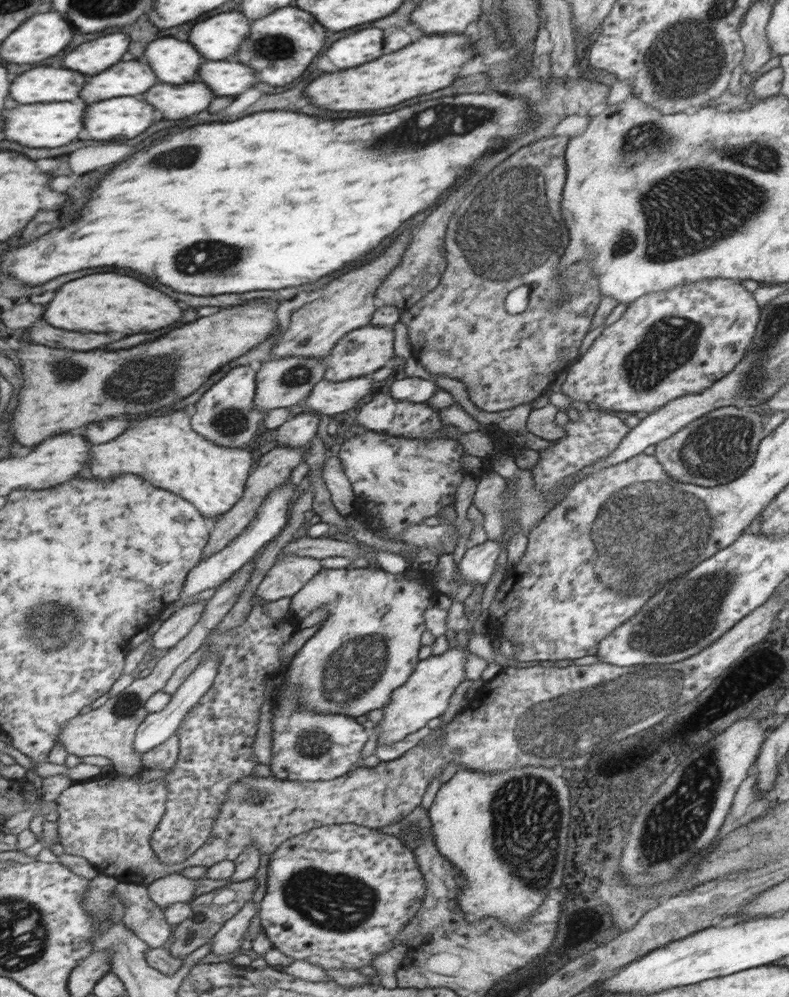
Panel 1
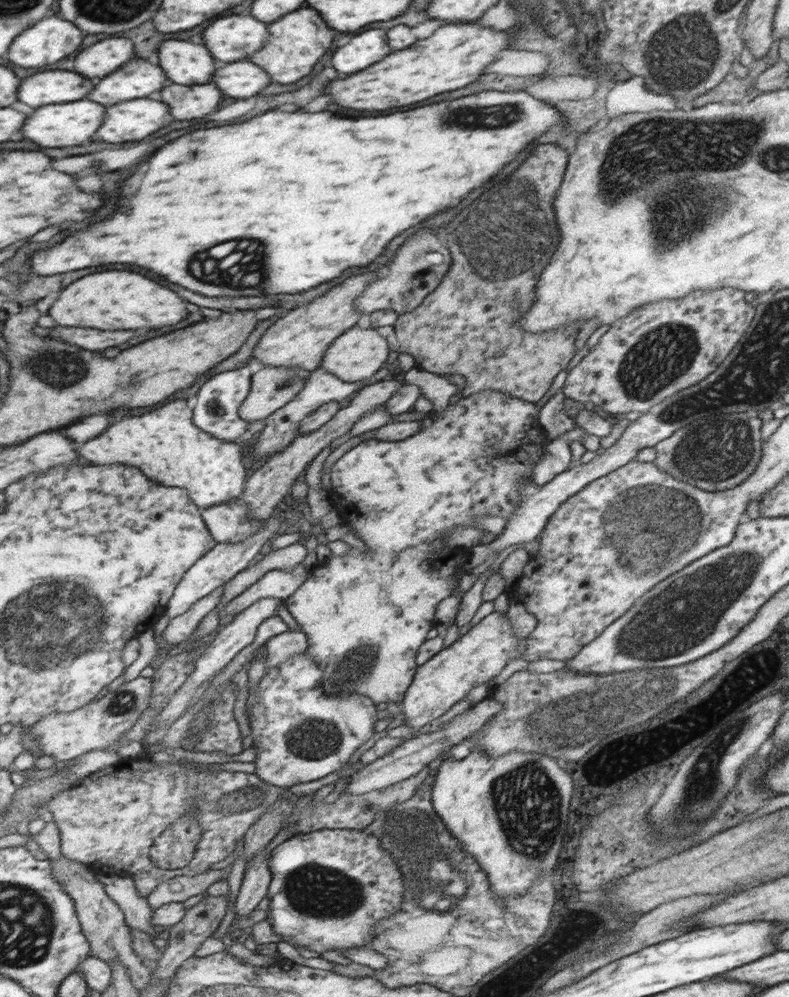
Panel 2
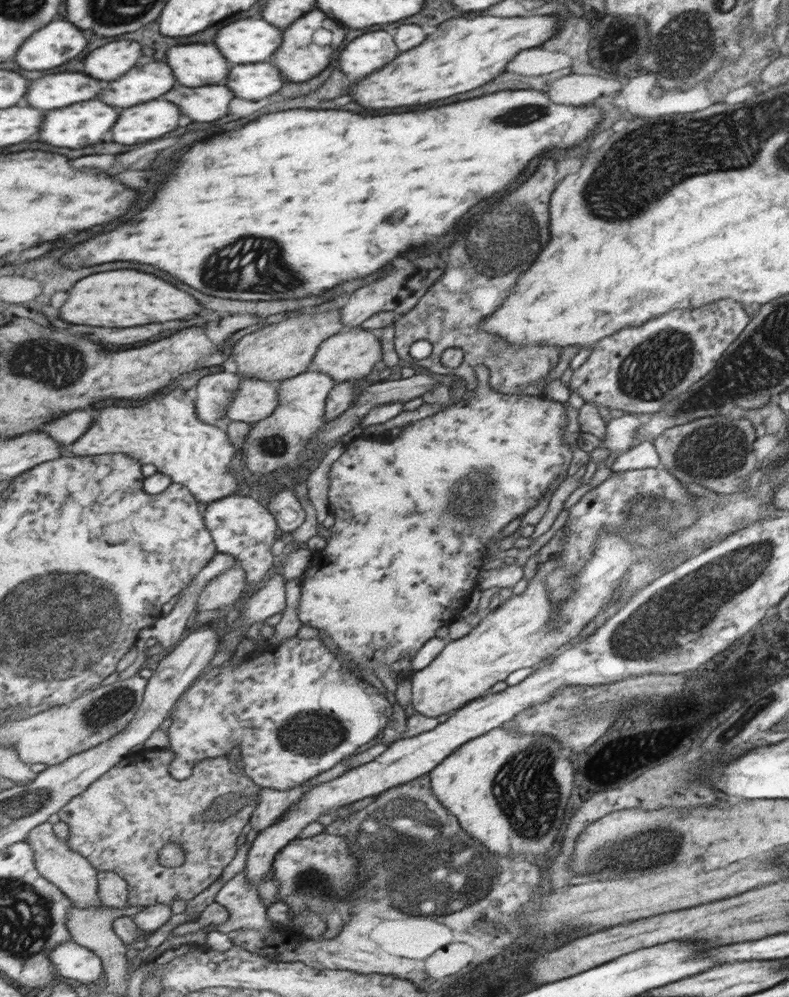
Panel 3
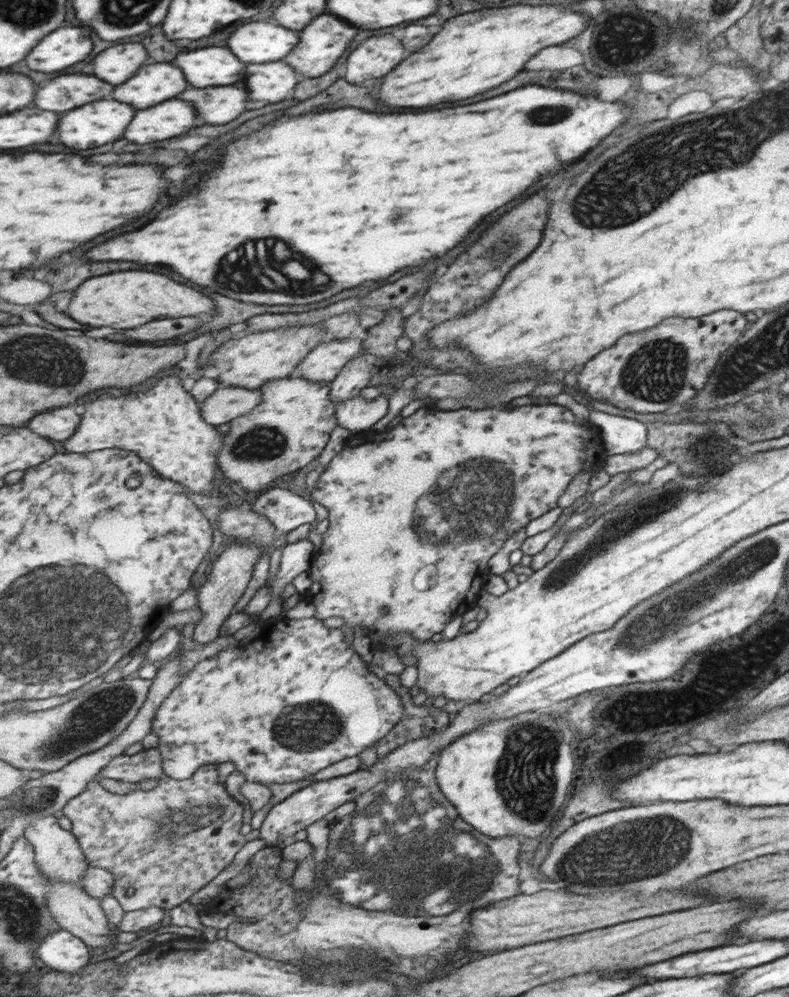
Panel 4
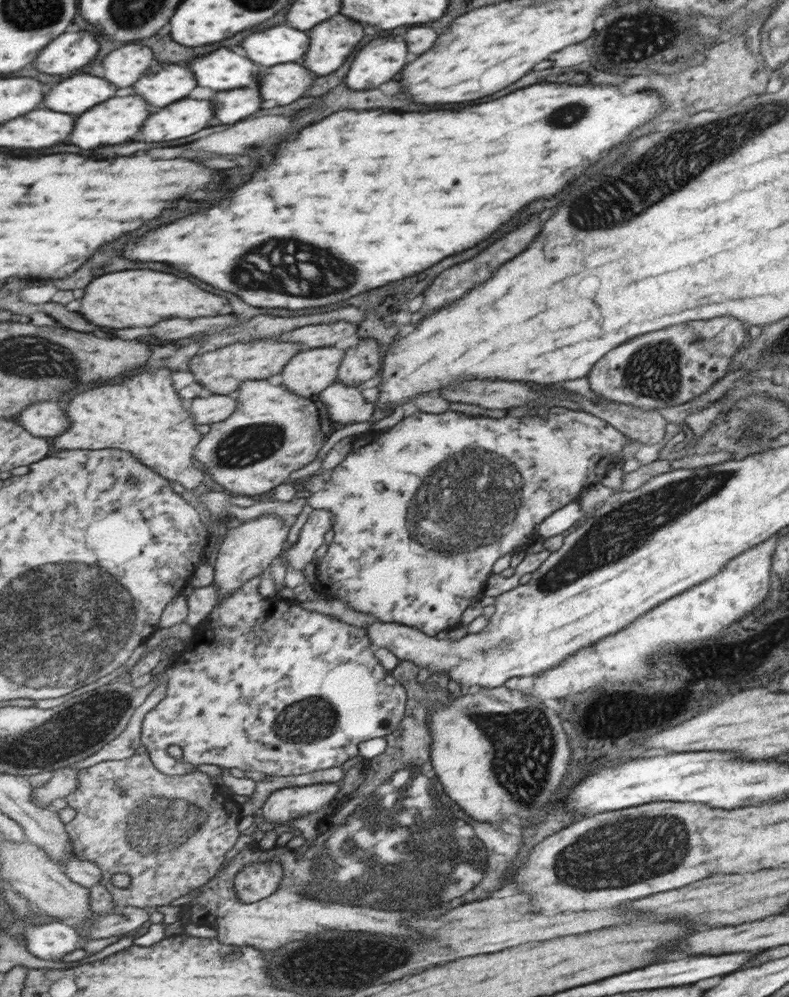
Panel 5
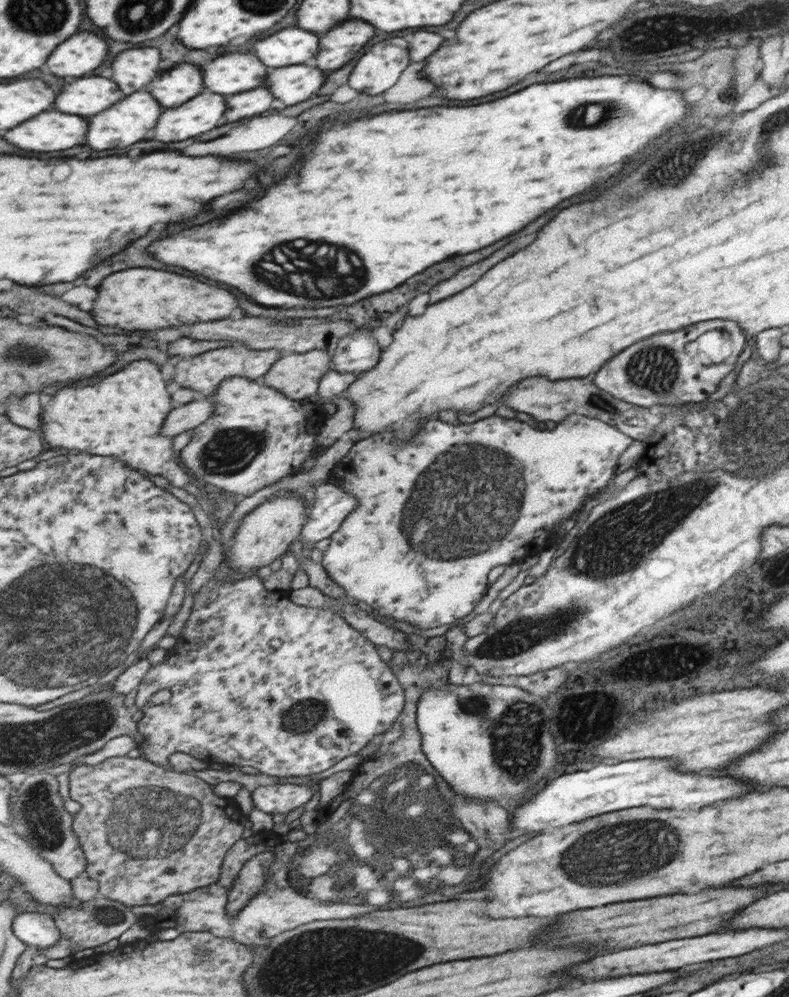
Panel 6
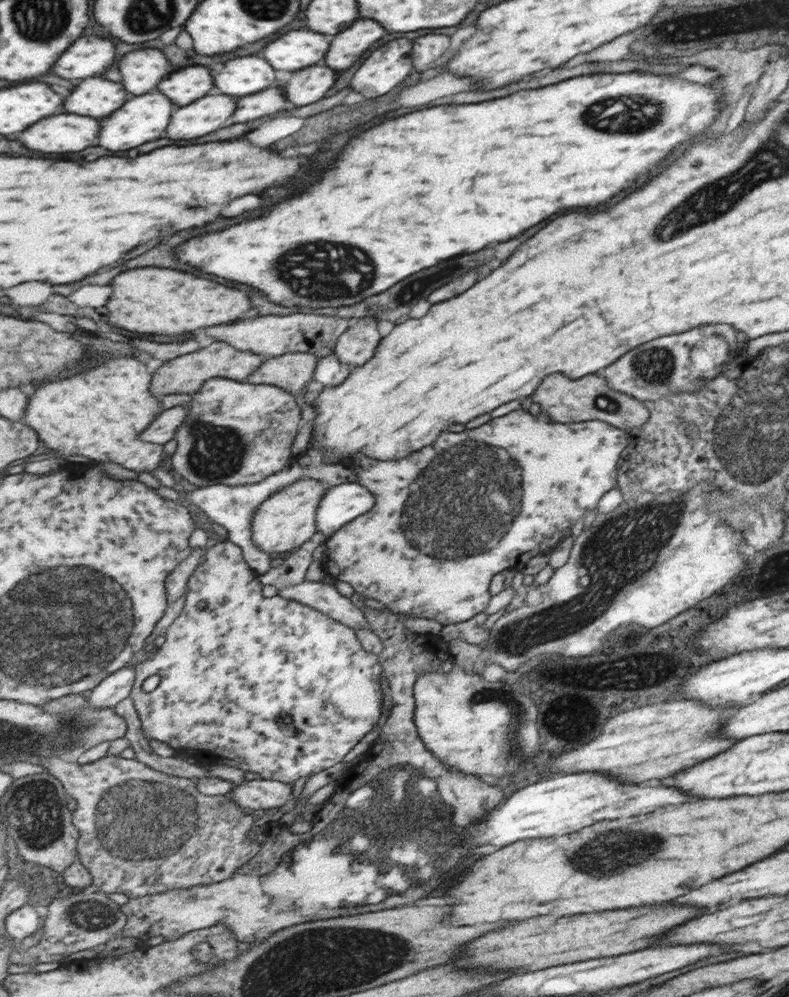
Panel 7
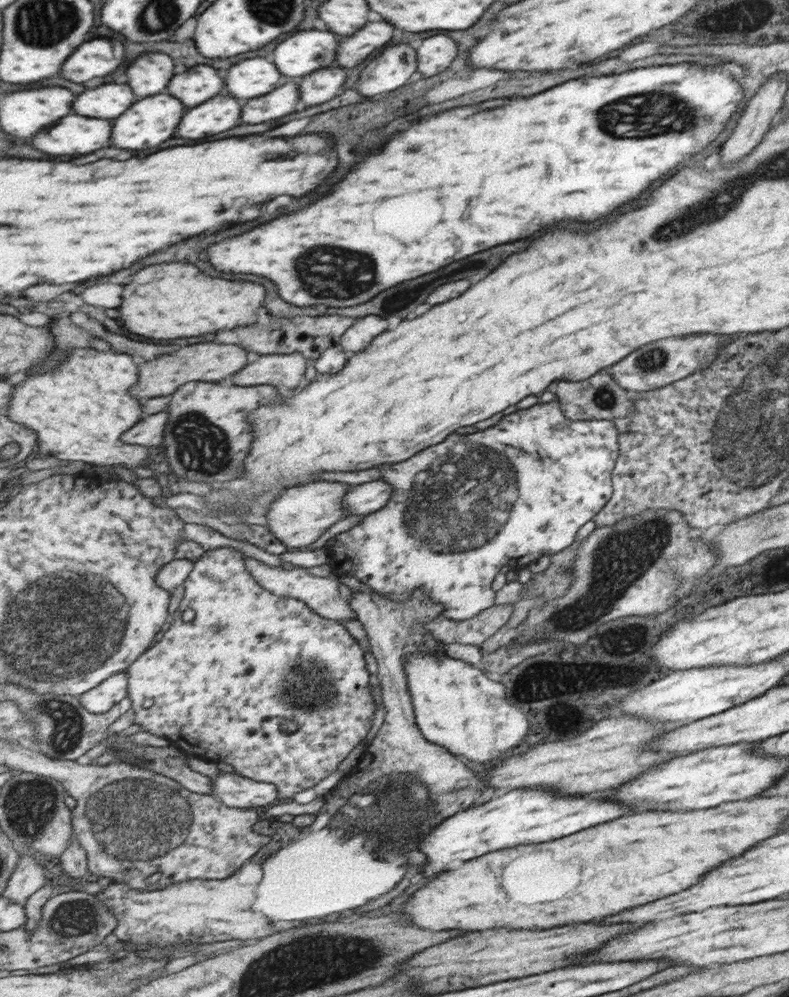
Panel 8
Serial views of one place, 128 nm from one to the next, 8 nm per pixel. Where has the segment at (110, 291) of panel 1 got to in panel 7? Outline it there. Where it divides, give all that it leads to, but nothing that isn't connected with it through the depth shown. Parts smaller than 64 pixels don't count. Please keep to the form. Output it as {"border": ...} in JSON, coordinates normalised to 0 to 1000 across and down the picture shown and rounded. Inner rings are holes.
{"border":[[[171,269],[151,275],[143,281],[143,297],[136,309],[138,323],[158,331],[184,335],[232,335],[303,321],[313,311],[318,311],[318,301],[313,293],[227,271]]]}

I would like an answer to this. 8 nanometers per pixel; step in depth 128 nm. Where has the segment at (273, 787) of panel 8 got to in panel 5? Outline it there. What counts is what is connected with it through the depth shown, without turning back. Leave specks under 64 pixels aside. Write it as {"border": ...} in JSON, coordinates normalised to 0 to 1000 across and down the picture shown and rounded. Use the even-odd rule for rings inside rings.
{"border":[[[402,785],[349,792],[336,802],[332,817],[347,826],[369,824],[394,814],[404,814],[432,794],[432,786]]]}

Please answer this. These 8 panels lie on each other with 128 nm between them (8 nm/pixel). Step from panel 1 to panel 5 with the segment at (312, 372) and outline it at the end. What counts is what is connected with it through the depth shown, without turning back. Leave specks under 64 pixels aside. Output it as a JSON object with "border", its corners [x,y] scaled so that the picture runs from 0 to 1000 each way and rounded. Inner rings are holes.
{"border":[[[261,395],[240,401],[247,424],[270,426],[288,421],[303,409],[298,396]]]}

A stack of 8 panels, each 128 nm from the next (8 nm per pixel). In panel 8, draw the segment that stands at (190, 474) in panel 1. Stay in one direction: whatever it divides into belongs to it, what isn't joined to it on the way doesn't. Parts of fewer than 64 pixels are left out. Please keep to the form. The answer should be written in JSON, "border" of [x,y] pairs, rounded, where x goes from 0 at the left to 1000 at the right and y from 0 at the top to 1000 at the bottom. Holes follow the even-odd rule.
{"border":[[[113,349],[93,351],[93,355],[87,355],[72,369],[37,375],[37,379],[19,389],[9,416],[49,435],[49,458],[65,455],[77,461],[103,462],[125,468],[183,468],[198,450],[153,441],[161,431],[181,421],[179,400],[166,397],[166,389],[174,383],[176,367],[169,357]]]}

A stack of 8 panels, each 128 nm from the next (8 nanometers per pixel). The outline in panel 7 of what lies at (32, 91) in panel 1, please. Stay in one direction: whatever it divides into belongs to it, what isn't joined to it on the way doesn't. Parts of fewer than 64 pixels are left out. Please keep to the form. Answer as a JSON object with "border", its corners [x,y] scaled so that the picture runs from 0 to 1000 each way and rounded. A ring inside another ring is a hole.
{"border":[[[113,78],[95,88],[95,92],[82,100],[82,106],[85,112],[133,118],[146,110],[151,110],[161,100],[163,94],[153,82],[141,82],[133,78]]]}

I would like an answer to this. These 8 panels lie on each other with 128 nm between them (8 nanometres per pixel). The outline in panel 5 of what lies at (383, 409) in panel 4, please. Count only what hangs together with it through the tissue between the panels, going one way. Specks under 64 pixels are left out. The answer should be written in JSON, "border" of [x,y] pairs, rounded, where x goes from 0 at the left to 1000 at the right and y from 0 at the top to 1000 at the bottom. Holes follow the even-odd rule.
{"border":[[[430,381],[412,389],[403,398],[413,405],[418,422],[435,425],[465,423],[473,415],[473,404],[464,403],[451,387],[432,385]]]}

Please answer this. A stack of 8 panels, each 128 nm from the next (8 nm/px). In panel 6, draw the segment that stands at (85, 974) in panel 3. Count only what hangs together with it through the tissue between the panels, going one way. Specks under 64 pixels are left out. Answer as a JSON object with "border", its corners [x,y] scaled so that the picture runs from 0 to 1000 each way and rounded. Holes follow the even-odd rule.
{"border":[[[39,911],[34,914],[24,917],[16,925],[16,933],[19,938],[35,950],[46,950],[49,954],[57,954],[65,952],[79,943],[77,932],[72,930],[70,921],[62,919],[62,917],[43,915]]]}

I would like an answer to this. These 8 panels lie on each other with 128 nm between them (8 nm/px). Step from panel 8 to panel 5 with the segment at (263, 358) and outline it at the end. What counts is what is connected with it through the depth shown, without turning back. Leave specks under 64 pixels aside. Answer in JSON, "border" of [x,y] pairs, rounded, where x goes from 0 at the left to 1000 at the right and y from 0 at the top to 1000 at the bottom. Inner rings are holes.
{"border":[[[441,345],[416,346],[381,352],[373,357],[349,382],[385,398],[403,398],[428,381]]]}

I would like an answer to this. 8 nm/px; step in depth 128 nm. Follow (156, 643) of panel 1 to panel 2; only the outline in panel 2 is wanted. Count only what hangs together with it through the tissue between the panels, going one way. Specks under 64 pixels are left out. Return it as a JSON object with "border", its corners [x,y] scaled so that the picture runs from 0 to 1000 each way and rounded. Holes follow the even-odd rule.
{"border":[[[284,588],[272,592],[269,596],[250,603],[233,617],[219,619],[214,622],[205,639],[214,646],[229,646],[232,642],[243,638],[252,630],[253,624],[280,606],[280,598],[284,598]]]}

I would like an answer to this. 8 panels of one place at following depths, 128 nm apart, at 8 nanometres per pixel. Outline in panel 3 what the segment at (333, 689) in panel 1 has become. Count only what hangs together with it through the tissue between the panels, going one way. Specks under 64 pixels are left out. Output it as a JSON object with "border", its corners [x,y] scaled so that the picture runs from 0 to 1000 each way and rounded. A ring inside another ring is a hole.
{"border":[[[612,365],[599,367],[599,372],[606,384],[596,393],[598,395],[592,402],[578,406],[574,404],[544,418],[513,425],[508,428],[506,437],[494,440],[496,445],[450,439],[417,472],[416,504],[422,509],[426,526],[418,531],[420,539],[413,542],[413,548],[398,555],[394,570],[389,571],[384,578],[379,622],[384,627],[409,634],[422,644],[425,654],[432,652],[432,656],[437,654],[440,658],[445,658],[439,663],[447,668],[447,675],[452,678],[455,674],[450,668],[455,666],[470,674],[488,666],[502,685],[518,681],[525,674],[518,662],[523,662],[523,658],[529,658],[529,652],[539,650],[539,646],[544,646],[544,642],[549,642],[551,636],[559,634],[559,630],[564,630],[574,621],[578,612],[589,606],[594,598],[606,593],[605,581],[610,574],[616,573],[612,572],[612,566],[616,565],[615,558],[620,558],[620,543],[635,538],[635,531],[645,530],[650,522],[660,523],[660,518],[665,517],[669,510],[678,509],[678,505],[688,497],[701,480],[708,477],[721,478],[726,473],[721,445],[711,439],[711,432],[719,426],[711,404],[678,396],[643,396],[640,392],[632,393],[620,386],[620,373]]]}

